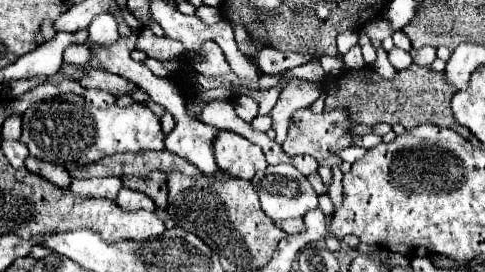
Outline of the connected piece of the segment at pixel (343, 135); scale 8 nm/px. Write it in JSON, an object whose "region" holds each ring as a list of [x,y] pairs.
{"region":[[[311,107],[297,109],[289,123],[289,135],[283,143],[283,151],[287,155],[311,155],[317,161],[325,161],[325,159],[337,155],[339,151],[343,151],[345,147],[351,147],[351,143],[353,143],[351,127],[353,127],[353,121],[351,121],[349,113],[345,113],[345,109],[325,111],[323,115],[315,115],[311,111]]]}

